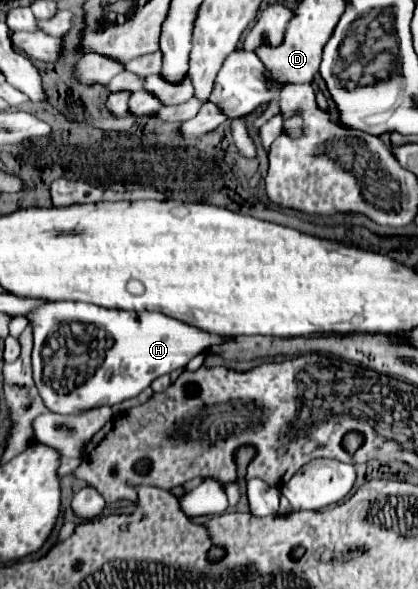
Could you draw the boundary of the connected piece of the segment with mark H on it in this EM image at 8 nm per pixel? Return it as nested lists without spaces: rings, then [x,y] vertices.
[[[57,301],[47,303],[27,315],[33,323],[33,379],[45,407],[59,415],[77,415],[103,405],[115,405],[125,399],[137,397],[153,379],[185,367],[197,353],[217,343],[225,337],[205,333],[177,319],[161,313],[131,313],[119,309],[95,307],[89,303]]]

